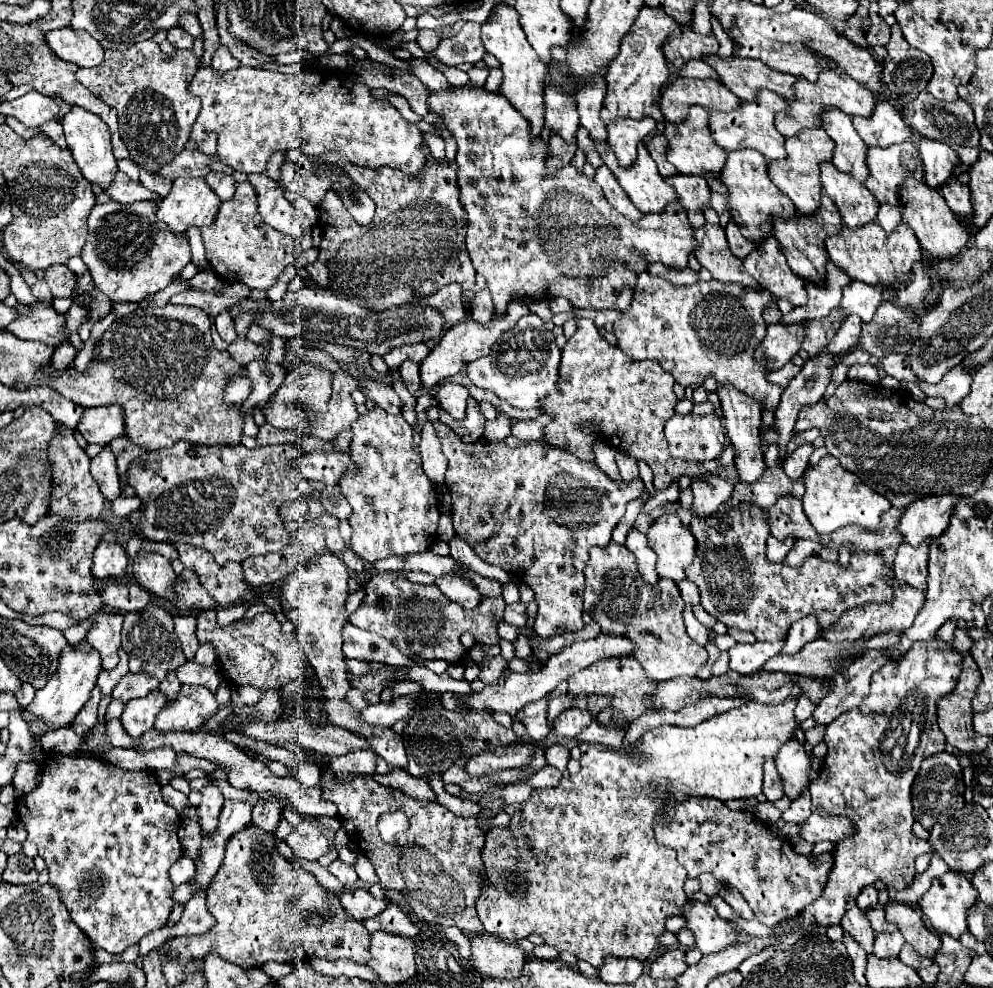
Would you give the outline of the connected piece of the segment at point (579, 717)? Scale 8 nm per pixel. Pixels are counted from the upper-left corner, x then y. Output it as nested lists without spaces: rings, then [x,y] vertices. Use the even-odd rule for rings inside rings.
[[[566,709],[554,719],[554,729],[560,737],[574,739],[582,729],[592,723],[592,715],[582,709]]]

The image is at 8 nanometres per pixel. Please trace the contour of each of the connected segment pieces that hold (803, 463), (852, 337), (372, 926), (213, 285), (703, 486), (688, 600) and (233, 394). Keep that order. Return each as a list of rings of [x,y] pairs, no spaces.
[[[806,443],[806,445],[800,445],[794,453],[790,453],[784,459],[782,469],[784,469],[784,473],[788,475],[790,481],[796,481],[796,479],[800,479],[804,475],[806,467],[808,467],[808,457],[812,455],[812,451],[814,451],[814,447],[810,443]]]
[[[850,315],[842,321],[840,329],[834,333],[834,337],[828,343],[828,351],[832,355],[842,355],[848,353],[854,347],[854,341],[858,341],[858,333],[860,333],[860,317],[858,315]]]
[[[388,905],[382,915],[374,917],[374,919],[366,919],[364,925],[366,925],[366,929],[370,929],[370,933],[388,931],[388,933],[402,935],[402,937],[408,937],[408,939],[418,939],[420,937],[420,929],[396,905]]]
[[[198,271],[190,281],[186,281],[192,289],[202,289],[202,291],[212,291],[222,285],[222,281],[216,277],[214,271]]]
[[[710,475],[702,481],[692,481],[694,491],[694,511],[696,513],[712,513],[722,503],[726,503],[732,497],[732,483],[718,475]]]
[[[682,579],[682,581],[678,581],[676,585],[678,585],[680,595],[682,595],[682,599],[684,599],[686,605],[696,605],[696,603],[698,603],[698,587],[696,587],[692,581]]]
[[[232,375],[230,383],[224,389],[224,403],[228,407],[242,405],[252,391],[252,379],[248,375]]]

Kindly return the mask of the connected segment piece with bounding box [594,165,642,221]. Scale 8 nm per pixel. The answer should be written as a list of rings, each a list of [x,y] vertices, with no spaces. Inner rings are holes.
[[[602,165],[602,167],[596,169],[596,177],[594,177],[594,179],[596,179],[596,183],[602,187],[608,203],[610,203],[616,211],[620,211],[624,217],[630,217],[630,219],[634,219],[634,221],[636,221],[638,217],[642,217],[640,209],[630,201],[630,197],[624,193],[624,189],[622,189],[620,183],[616,181],[616,177],[610,173],[610,169],[606,169],[606,165]]]

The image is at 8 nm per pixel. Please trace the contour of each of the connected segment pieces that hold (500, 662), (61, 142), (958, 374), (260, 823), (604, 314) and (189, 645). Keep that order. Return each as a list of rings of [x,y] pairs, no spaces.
[[[502,655],[488,657],[480,663],[480,677],[478,679],[484,685],[494,685],[494,683],[498,683],[498,673],[502,673],[506,667],[508,667],[508,661]]]
[[[50,121],[50,123],[42,125],[40,131],[46,133],[58,147],[64,147],[64,149],[66,149],[66,139],[64,139],[64,133],[62,133],[62,123],[58,123],[58,121]]]
[[[958,365],[950,373],[946,373],[946,377],[938,385],[924,385],[922,391],[932,397],[942,397],[946,401],[944,409],[952,409],[966,397],[970,389],[970,381],[972,381],[972,373],[966,371],[962,365]]]
[[[268,797],[268,803],[258,803],[252,809],[252,825],[266,831],[266,833],[274,833],[280,821],[280,813],[284,809],[284,805],[276,799],[276,797]]]
[[[588,311],[584,315],[590,315],[592,321],[596,323],[596,327],[602,329],[606,323],[612,323],[616,319],[616,315],[620,315],[620,313],[614,313],[614,311]]]
[[[174,615],[174,627],[176,627],[178,639],[182,641],[184,655],[190,661],[200,645],[196,639],[196,619],[192,615]]]

